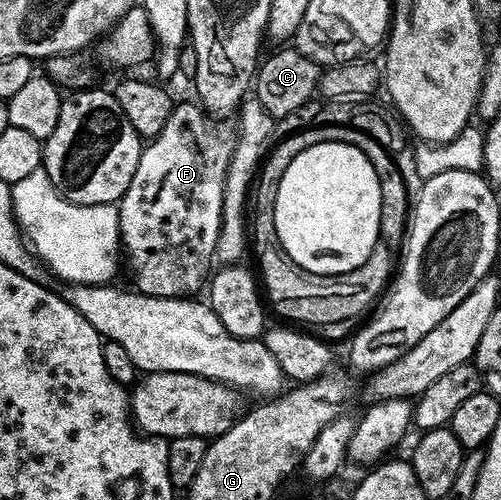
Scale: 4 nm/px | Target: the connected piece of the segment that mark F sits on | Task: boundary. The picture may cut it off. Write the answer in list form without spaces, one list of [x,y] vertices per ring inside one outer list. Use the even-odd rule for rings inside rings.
[[[176,102],[171,108],[169,121],[165,123],[165,129],[155,136],[144,146],[141,157],[137,161],[137,173],[133,173],[133,181],[129,181],[129,189],[119,200],[119,234],[121,236],[121,247],[131,258],[131,275],[135,278],[133,283],[134,290],[140,295],[152,295],[153,297],[169,297],[170,299],[181,299],[191,297],[196,294],[195,290],[199,286],[208,282],[212,274],[211,259],[216,258],[215,247],[219,244],[219,233],[223,230],[223,184],[227,182],[227,164],[231,161],[231,152],[233,150],[232,140],[227,140],[225,136],[219,135],[215,128],[216,120],[203,109],[198,102],[179,103]]]

